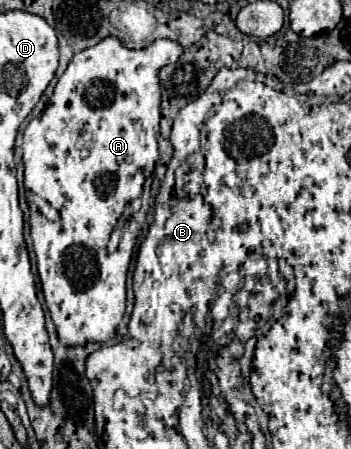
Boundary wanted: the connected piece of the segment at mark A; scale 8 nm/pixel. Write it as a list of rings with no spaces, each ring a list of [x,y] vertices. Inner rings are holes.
[[[109,36],[97,46],[73,56],[41,116],[33,118],[23,132],[25,188],[47,200],[59,212],[55,222],[47,222],[34,204],[29,207],[31,240],[41,290],[63,346],[109,342],[115,338],[117,326],[125,316],[127,270],[135,240],[145,222],[145,212],[149,210],[153,170],[159,162],[157,134],[161,120],[161,88],[157,72],[165,64],[177,62],[181,54],[181,44],[173,40],[155,40],[143,50],[129,50],[117,38]],[[133,200],[141,200],[141,210],[131,214],[127,224],[121,226],[121,216]]]

